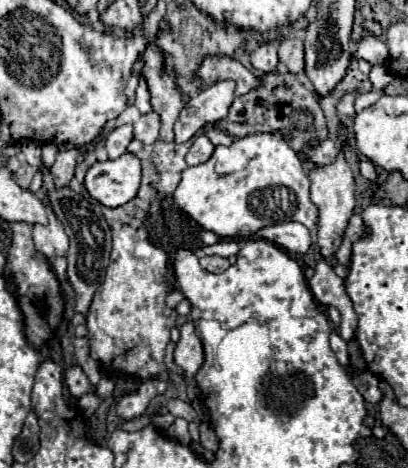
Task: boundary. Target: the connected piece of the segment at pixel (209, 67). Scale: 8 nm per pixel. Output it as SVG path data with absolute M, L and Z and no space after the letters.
M214 55L214 57L204 57L196 77L204 83L204 85L212 85L216 81L222 79L232 79L236 83L236 95L244 95L248 93L252 87L258 87L260 81L254 73L250 73L242 63L238 63L232 57L226 55Z

